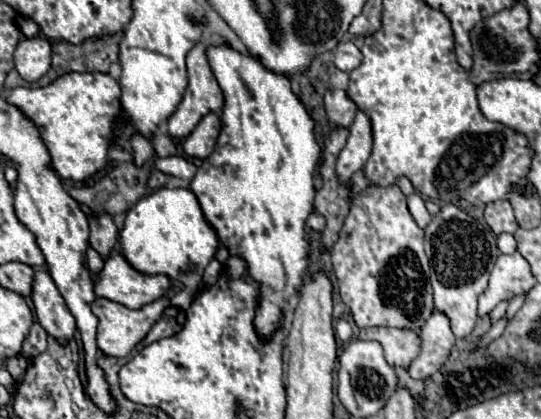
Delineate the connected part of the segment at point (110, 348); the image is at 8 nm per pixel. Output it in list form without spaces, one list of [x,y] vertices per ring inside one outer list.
[[[96,297],[92,301],[92,313],[100,319],[100,325],[98,325],[98,333],[96,333],[96,339],[98,339],[98,349],[106,355],[112,355],[112,357],[126,357],[148,333],[148,329],[154,325],[154,321],[160,319],[162,311],[170,305],[170,299],[168,297],[160,297],[140,309],[128,309],[124,307],[122,303],[116,303],[116,301],[110,301],[110,299],[104,299],[104,297]]]

